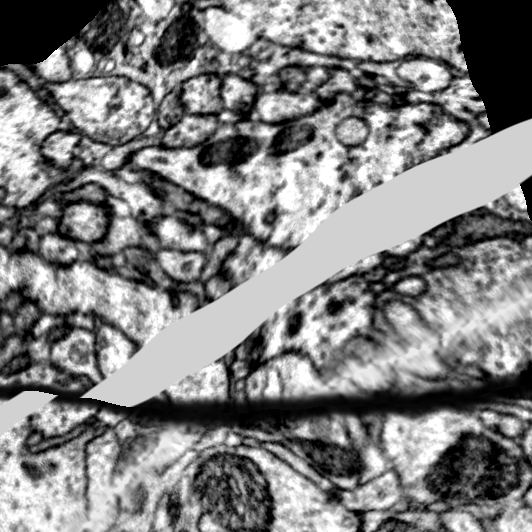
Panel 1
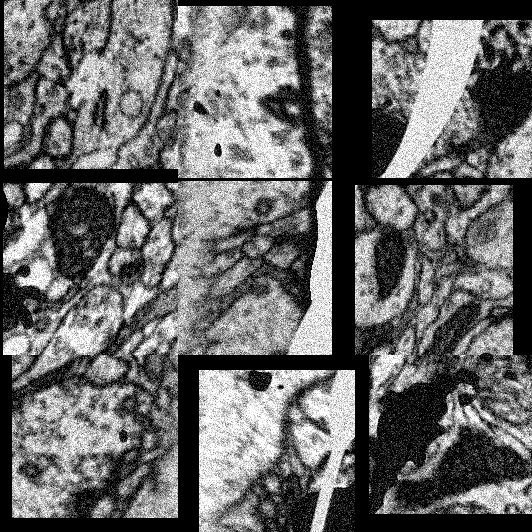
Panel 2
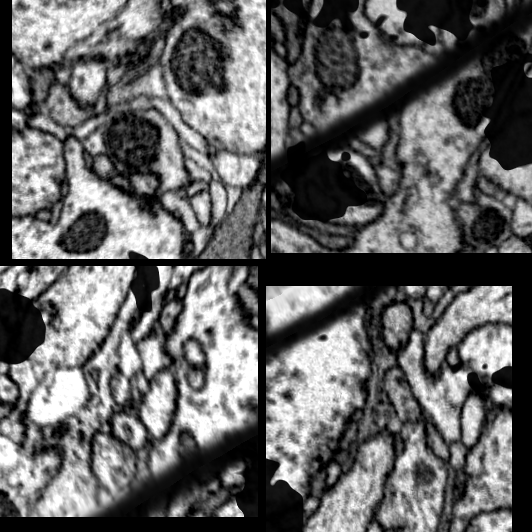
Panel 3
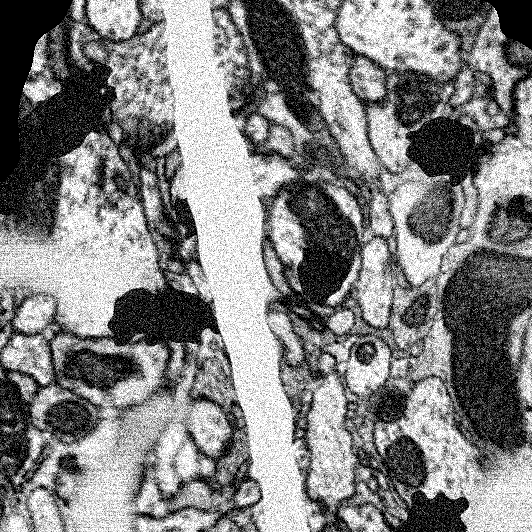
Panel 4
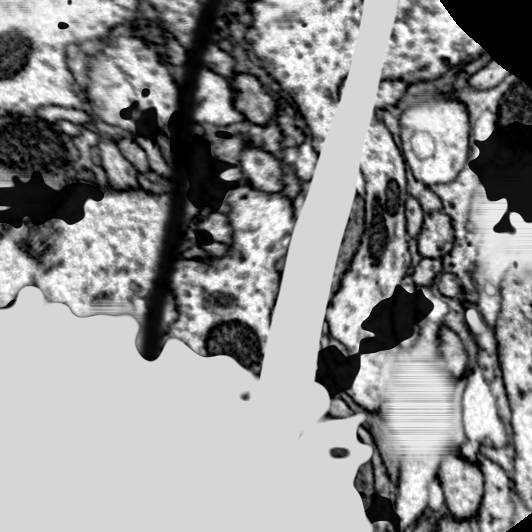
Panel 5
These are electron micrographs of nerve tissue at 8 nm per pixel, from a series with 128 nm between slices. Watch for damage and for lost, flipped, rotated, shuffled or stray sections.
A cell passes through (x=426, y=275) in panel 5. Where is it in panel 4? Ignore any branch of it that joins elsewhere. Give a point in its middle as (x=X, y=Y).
(x=30, y=353)

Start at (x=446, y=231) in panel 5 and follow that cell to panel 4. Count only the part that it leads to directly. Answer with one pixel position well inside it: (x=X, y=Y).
(x=28, y=386)

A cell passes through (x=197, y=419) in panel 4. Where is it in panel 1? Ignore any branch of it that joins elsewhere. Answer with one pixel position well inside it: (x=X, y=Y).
(x=83, y=220)

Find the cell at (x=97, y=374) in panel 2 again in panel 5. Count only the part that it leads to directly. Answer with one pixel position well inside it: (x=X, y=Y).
(x=385, y=93)

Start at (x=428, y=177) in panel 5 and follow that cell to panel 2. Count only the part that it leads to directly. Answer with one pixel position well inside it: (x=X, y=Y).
(x=83, y=337)

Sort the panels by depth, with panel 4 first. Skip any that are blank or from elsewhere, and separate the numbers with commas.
4, 2, 1, 3, 5

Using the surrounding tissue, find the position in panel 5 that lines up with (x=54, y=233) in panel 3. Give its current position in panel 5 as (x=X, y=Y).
(x=45, y=38)

